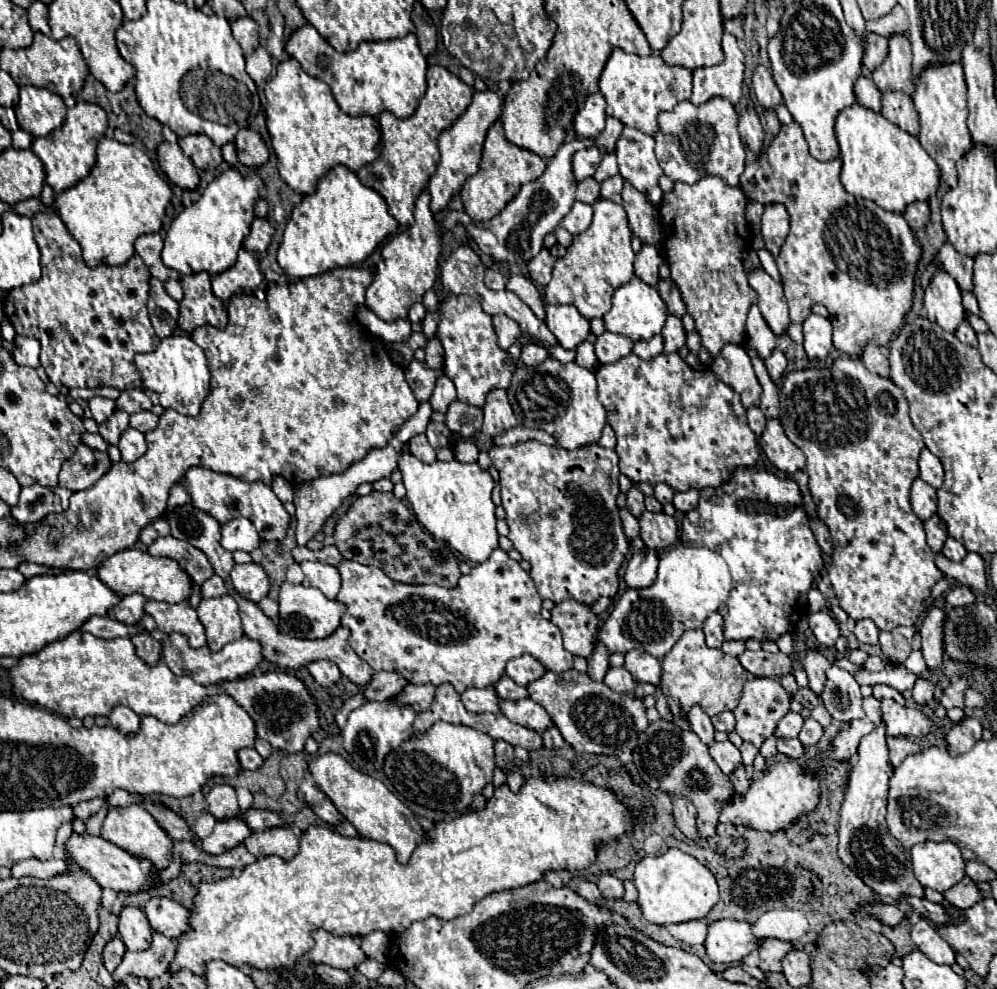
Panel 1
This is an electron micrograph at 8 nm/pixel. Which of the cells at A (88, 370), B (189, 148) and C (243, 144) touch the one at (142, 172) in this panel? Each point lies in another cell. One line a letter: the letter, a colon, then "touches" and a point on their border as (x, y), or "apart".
A: touches (81, 252)
B: apart
C: apart

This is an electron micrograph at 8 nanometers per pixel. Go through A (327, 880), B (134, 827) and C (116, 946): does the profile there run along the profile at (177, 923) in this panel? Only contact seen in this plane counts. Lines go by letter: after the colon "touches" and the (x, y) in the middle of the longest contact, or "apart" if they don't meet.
A: touches (189, 927)
B: apart
C: apart

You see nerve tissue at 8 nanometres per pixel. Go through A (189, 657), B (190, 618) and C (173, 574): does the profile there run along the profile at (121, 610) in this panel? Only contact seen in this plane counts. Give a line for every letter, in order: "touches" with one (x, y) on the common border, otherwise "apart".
A: apart
B: touches (143, 608)
C: touches (134, 593)

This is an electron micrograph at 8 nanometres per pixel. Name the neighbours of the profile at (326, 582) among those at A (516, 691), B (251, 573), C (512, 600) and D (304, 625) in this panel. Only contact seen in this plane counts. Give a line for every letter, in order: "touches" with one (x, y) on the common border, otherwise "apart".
A: apart
B: apart
C: touches (340, 582)
D: touches (320, 590)

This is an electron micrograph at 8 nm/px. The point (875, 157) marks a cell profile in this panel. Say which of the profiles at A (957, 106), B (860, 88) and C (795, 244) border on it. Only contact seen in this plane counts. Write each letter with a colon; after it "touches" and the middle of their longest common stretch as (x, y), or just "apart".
A: touches (930, 155)
B: touches (867, 107)
C: touches (841, 182)

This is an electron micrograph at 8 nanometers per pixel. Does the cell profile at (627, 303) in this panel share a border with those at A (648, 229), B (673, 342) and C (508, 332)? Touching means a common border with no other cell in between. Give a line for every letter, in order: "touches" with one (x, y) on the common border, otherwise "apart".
A: apart
B: touches (664, 324)
C: apart

